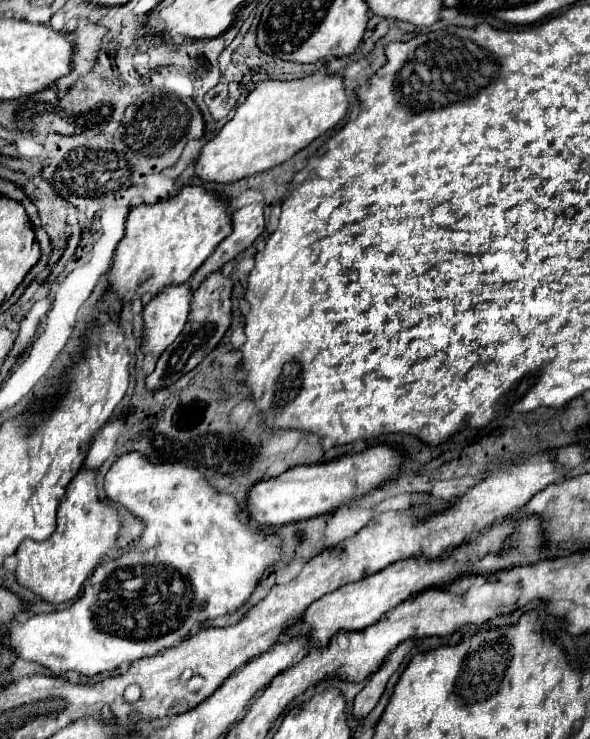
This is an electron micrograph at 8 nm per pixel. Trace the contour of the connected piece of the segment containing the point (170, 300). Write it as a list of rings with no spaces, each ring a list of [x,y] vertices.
[[[169,284],[145,304],[145,354],[161,354],[179,336],[191,312],[191,298],[193,290],[189,284]]]

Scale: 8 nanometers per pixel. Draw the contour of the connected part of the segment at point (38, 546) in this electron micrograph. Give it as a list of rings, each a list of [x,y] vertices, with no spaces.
[[[83,466],[79,474],[69,482],[67,494],[59,504],[55,532],[43,542],[25,540],[15,552],[19,560],[15,570],[17,582],[27,586],[31,592],[35,592],[47,602],[61,604],[77,598],[79,590],[83,588],[83,582],[91,578],[103,556],[117,544],[117,536],[121,532],[121,518],[117,508],[97,498],[95,476],[97,472],[93,468]]]

